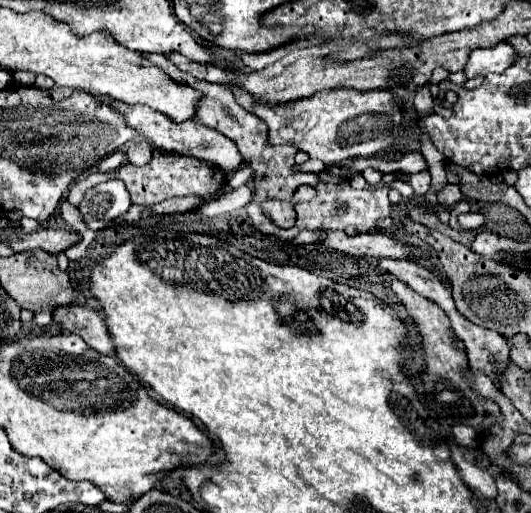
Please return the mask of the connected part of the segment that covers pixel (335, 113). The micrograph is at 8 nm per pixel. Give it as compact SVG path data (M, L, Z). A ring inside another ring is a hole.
M230 85L236 103L268 123L270 143L292 143L300 151L306 151L312 159L320 159L326 167L346 163L352 157L368 157L388 149L398 137L404 121L400 103L392 99L390 91L320 91L312 99L298 99L292 103L256 103L252 107L252 95Z

